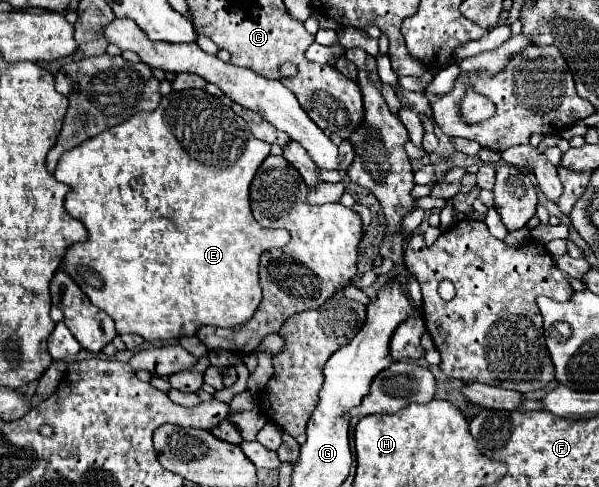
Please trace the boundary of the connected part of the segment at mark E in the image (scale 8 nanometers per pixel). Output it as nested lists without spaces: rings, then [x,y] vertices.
[[[186,89],[186,91],[172,91],[170,95],[162,97],[162,103],[156,111],[138,113],[136,117],[84,141],[82,145],[70,149],[68,153],[60,157],[54,177],[60,183],[66,183],[70,187],[64,207],[74,219],[82,221],[84,227],[88,229],[88,241],[72,245],[66,251],[62,267],[80,285],[80,289],[88,295],[88,299],[114,319],[118,335],[136,333],[144,337],[146,341],[158,341],[158,339],[168,341],[168,339],[184,337],[184,335],[192,337],[196,335],[196,329],[202,325],[234,327],[248,321],[254,315],[256,307],[262,301],[262,287],[258,279],[260,255],[272,247],[284,247],[290,241],[290,233],[286,229],[264,229],[252,217],[248,189],[250,189],[250,181],[254,179],[256,169],[270,155],[270,145],[256,139],[250,131],[248,131],[248,143],[246,143],[246,131],[248,131],[248,125],[244,123],[244,119],[232,113],[230,107],[222,103],[218,97],[208,95],[204,89]]]

